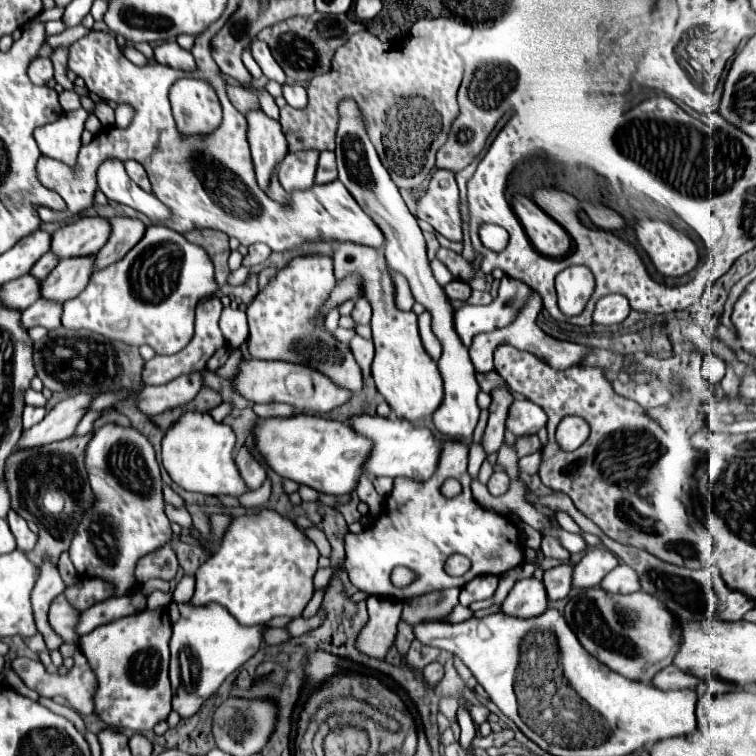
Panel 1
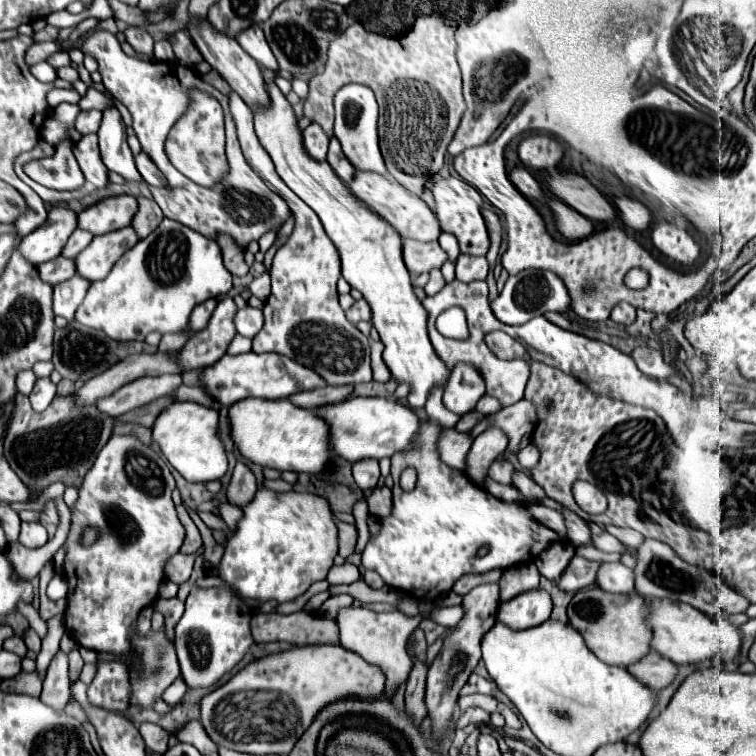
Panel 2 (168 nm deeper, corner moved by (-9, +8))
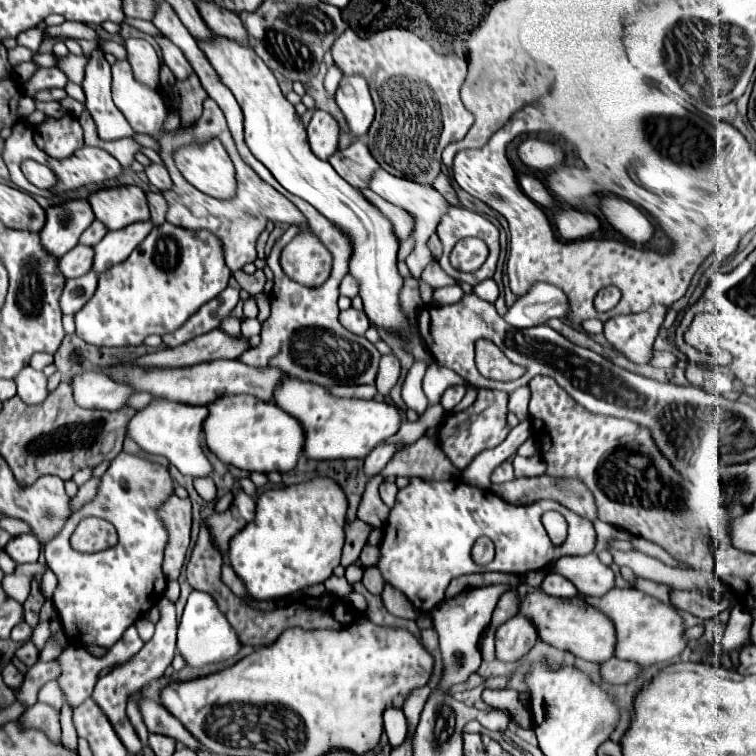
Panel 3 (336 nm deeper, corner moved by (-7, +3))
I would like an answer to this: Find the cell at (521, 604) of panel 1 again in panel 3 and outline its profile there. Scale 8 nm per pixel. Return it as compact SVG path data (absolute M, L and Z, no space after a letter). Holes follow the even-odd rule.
M513 616L505 624L497 628L495 646L497 660L501 662L517 662L521 660L537 642L537 630L525 616Z

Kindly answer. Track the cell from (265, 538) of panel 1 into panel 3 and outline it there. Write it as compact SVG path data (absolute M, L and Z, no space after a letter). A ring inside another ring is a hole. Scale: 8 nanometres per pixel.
M313 478L295 486L269 488L257 498L257 516L231 540L229 560L237 576L245 582L249 594L257 600L277 600L289 596L305 586L325 582L333 568L339 566L341 548L345 542L347 524L347 500L335 480Z

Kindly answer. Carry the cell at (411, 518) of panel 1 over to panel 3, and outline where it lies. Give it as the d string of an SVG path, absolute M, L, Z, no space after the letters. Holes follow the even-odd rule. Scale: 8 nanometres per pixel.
M411 478L411 484L403 490L399 490L397 504L393 506L387 522L389 524L385 524L383 540L379 544L381 556L379 556L375 566L381 570L385 582L391 584L393 588L401 590L409 598L409 602L423 614L429 614L445 598L445 588L457 576L475 574L475 572L507 572L507 574L523 576L531 570L543 570L545 564L549 564L551 560L555 560L559 556L589 554L589 552L593 552L595 540L597 540L597 532L593 528L593 522L585 520L583 516L577 516L575 512L557 504L555 500L541 500L541 502L537 500L533 504L515 506L515 504L509 504L509 502L501 500L491 490L473 488L473 486L463 484L459 480L427 482L427 480L421 480L421 478ZM547 510L561 512L565 516L565 520L569 522L567 542L559 548L551 544L551 540L549 540L549 536L547 536L547 532L541 524L541 516ZM479 536L487 536L495 544L495 558L493 558L493 562L489 562L485 566L477 566L471 558L471 548L473 548L473 544Z

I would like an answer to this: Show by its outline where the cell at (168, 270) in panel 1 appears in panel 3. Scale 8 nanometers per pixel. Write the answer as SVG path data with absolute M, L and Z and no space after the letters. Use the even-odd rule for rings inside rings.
M169 222L155 226L151 234L133 250L133 254L99 276L95 296L75 314L77 336L93 346L139 346L151 334L175 332L183 322L189 320L205 302L213 300L229 284L231 270L223 260L221 240L205 230L185 230Z

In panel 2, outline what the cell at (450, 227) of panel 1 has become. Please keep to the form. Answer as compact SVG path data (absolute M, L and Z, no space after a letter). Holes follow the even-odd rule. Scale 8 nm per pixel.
M457 177L435 181L431 191L435 197L435 213L437 213L437 219L441 223L441 229L453 233L459 239L461 253L485 255L489 249L489 235L487 235L487 227L485 227L485 221L483 221L481 211L479 211L481 203L483 203L481 193Z

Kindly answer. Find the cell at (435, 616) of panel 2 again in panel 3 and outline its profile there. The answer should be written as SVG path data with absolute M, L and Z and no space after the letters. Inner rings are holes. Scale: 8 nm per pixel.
M397 708L385 710L385 732L391 748L401 746L401 742L407 736L407 720L403 716L403 710L397 710Z

